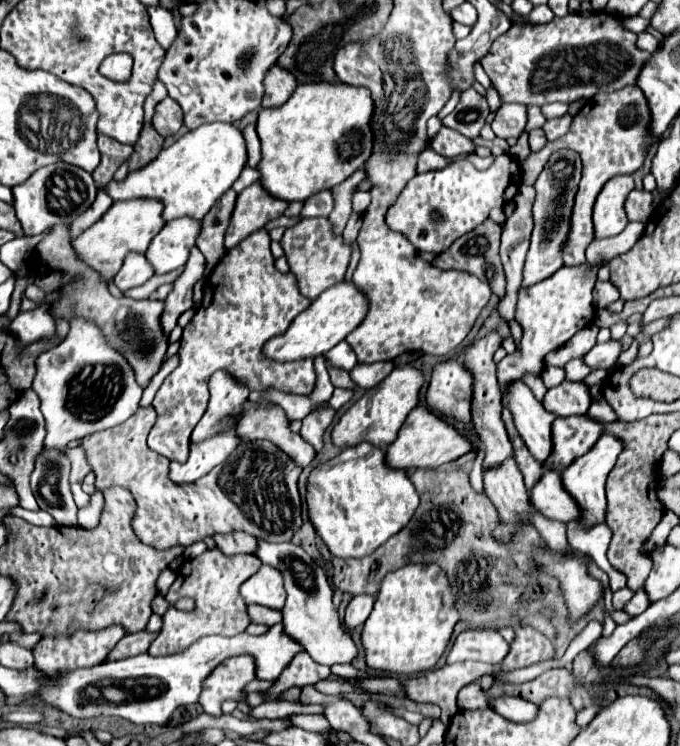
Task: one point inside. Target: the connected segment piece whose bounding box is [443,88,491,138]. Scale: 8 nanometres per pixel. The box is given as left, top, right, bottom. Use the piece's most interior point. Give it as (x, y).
(470, 114)

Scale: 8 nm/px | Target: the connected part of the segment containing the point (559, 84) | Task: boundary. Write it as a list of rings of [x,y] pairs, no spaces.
[[[575,12],[563,18],[553,18],[547,24],[511,26],[509,32],[493,42],[481,64],[491,78],[491,84],[499,90],[503,102],[543,106],[547,102],[571,104],[579,98],[593,98],[597,92],[617,92],[625,86],[635,86],[639,72],[649,58],[651,52],[645,52],[637,46],[637,34],[623,26],[621,16],[617,18],[609,12]]]

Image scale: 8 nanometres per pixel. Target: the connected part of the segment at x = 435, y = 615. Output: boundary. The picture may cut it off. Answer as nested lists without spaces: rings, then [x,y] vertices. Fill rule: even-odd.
[[[407,564],[385,576],[375,608],[363,624],[361,642],[369,670],[413,676],[431,670],[443,656],[459,622],[447,574],[435,564]]]

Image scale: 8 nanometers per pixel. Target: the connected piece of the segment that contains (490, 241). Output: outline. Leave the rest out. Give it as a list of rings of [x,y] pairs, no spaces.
[[[485,220],[481,226],[477,226],[475,230],[471,230],[469,234],[463,234],[461,238],[457,238],[453,242],[453,246],[445,252],[441,252],[433,264],[437,268],[465,268],[469,272],[473,272],[479,280],[489,280],[493,292],[497,296],[503,296],[505,292],[505,272],[503,272],[503,264],[499,258],[499,244],[497,244],[497,224],[493,220]]]

